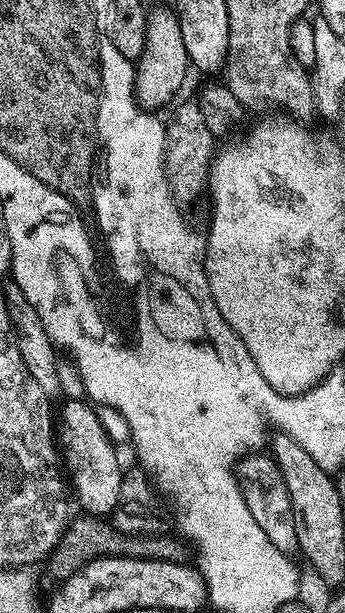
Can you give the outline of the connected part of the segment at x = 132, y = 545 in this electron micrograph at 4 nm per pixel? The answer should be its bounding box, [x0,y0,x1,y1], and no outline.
[46,515,190,583]

